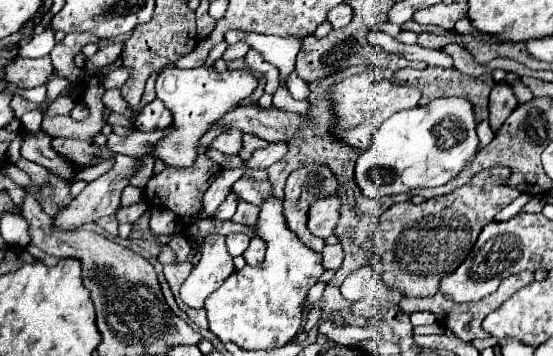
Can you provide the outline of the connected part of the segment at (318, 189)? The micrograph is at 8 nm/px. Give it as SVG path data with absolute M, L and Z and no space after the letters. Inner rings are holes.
M310 162L298 170L294 170L288 180L286 180L286 198L284 198L284 218L286 218L286 224L292 232L296 232L296 236L308 246L312 248L314 252L322 252L324 248L324 240L322 238L316 238L314 234L310 234L310 230L306 228L306 220L308 220L308 210L310 210L310 204L314 200L318 200L318 196L338 196L338 178L332 174L332 170L326 166L326 164L320 164L320 162Z

